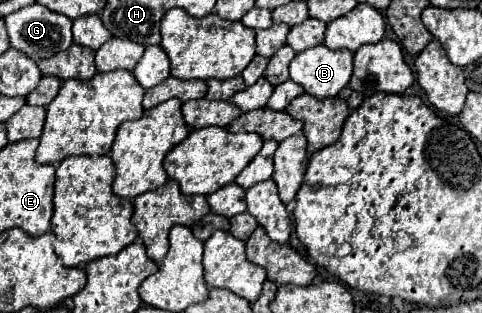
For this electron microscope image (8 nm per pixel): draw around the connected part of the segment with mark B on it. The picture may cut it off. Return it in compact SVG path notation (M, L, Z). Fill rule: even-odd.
M319 44L299 52L291 64L291 80L315 98L337 96L349 84L353 70L353 54L349 50L329 50Z

